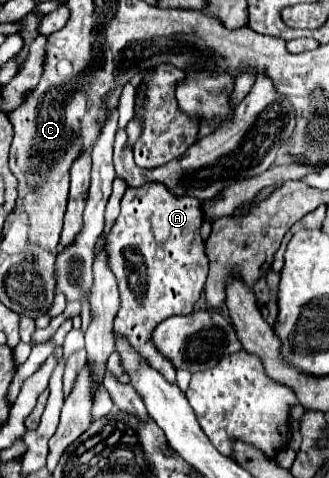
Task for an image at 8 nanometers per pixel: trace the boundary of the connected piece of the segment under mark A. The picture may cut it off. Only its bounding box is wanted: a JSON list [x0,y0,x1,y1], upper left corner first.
[106,183,208,383]

